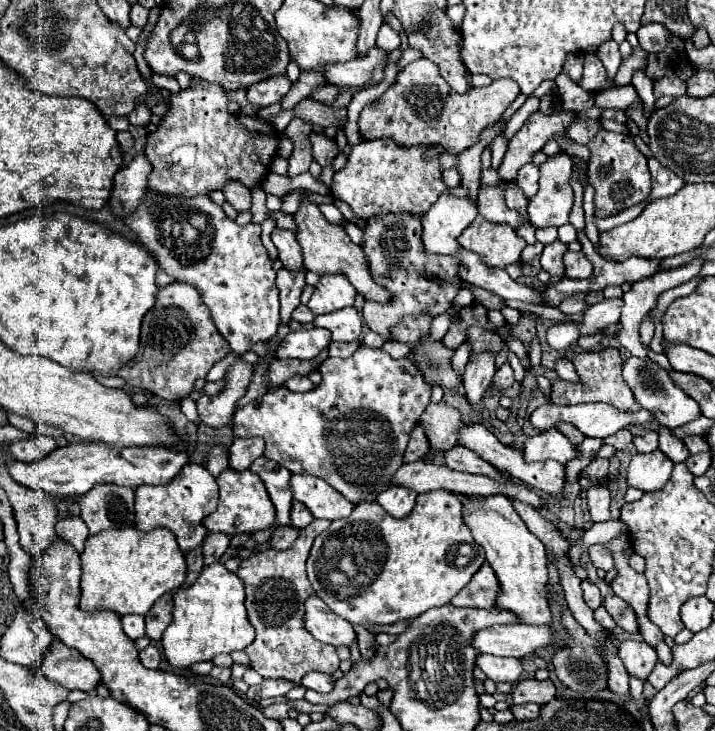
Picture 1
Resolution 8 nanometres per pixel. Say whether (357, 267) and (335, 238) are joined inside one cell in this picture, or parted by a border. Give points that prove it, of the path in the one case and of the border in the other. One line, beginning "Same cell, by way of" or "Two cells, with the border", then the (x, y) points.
Same cell, by way of (344, 251)

